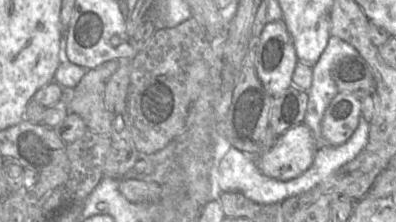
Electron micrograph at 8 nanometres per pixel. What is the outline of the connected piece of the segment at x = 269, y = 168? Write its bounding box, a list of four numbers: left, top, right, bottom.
[253,122,315,181]

